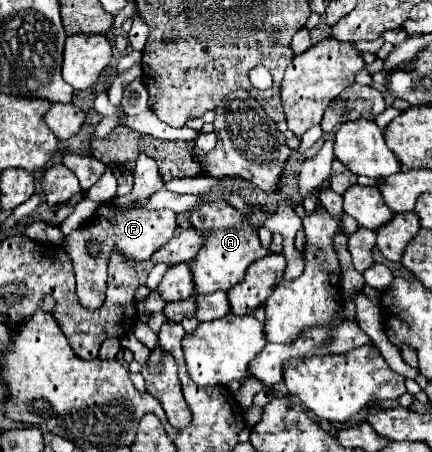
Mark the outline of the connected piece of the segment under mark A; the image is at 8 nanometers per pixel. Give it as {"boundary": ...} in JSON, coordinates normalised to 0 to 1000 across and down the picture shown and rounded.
{"boundary":[[[472,445],[463,462],[444,467],[440,476],[444,502],[458,511],[481,515],[481,533],[463,551],[458,569],[440,577],[444,604],[449,604],[449,631],[454,648],[481,653],[495,644],[528,644],[546,626],[565,617],[569,595],[593,577],[620,564],[620,551],[606,551],[597,533],[597,507],[565,489],[551,462],[528,454],[523,445]]]}

